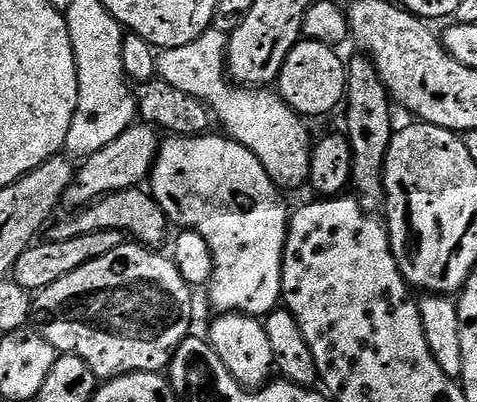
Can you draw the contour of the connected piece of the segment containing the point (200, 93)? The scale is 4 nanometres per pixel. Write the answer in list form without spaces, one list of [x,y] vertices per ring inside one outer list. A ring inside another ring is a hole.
[[[209,28],[185,46],[162,49],[156,55],[156,73],[175,89],[204,101],[214,119],[223,126],[222,131],[259,158],[274,184],[286,186],[291,182],[306,181],[311,151],[306,123],[278,93],[267,88],[233,84],[228,78],[225,62],[227,48],[228,33]]]

